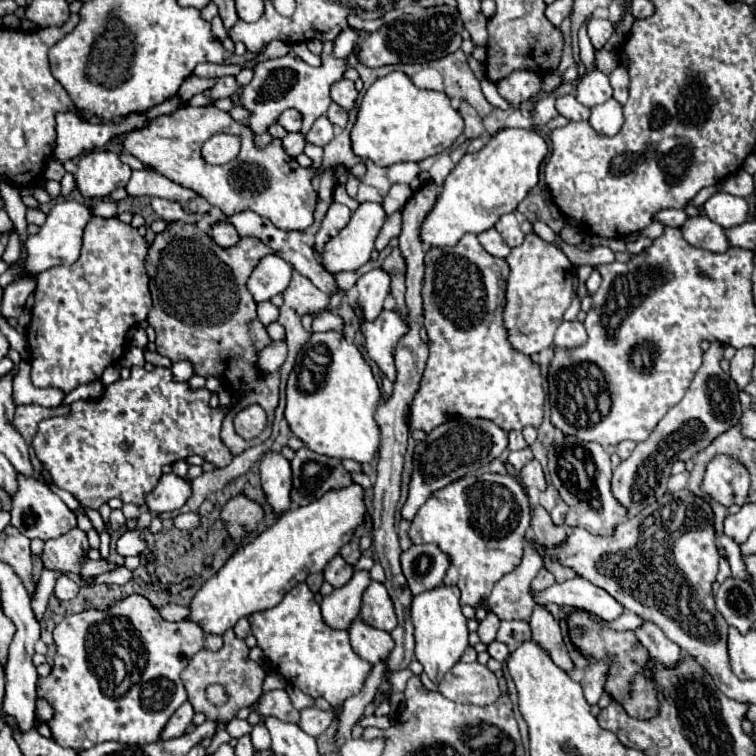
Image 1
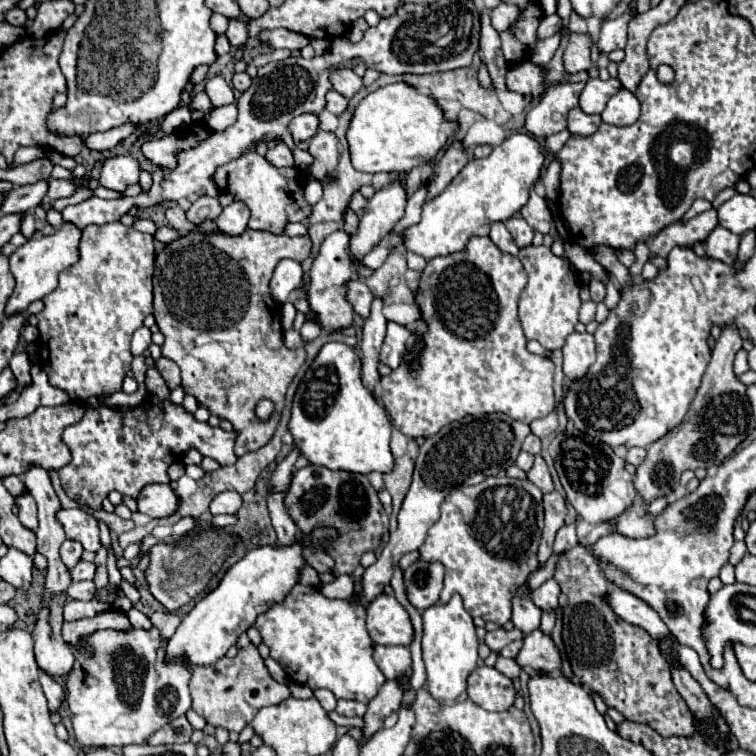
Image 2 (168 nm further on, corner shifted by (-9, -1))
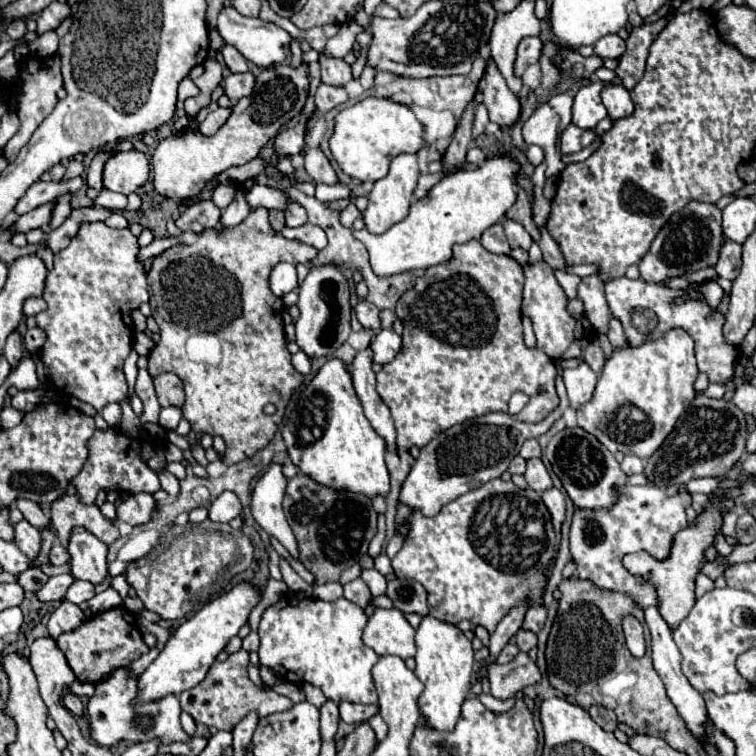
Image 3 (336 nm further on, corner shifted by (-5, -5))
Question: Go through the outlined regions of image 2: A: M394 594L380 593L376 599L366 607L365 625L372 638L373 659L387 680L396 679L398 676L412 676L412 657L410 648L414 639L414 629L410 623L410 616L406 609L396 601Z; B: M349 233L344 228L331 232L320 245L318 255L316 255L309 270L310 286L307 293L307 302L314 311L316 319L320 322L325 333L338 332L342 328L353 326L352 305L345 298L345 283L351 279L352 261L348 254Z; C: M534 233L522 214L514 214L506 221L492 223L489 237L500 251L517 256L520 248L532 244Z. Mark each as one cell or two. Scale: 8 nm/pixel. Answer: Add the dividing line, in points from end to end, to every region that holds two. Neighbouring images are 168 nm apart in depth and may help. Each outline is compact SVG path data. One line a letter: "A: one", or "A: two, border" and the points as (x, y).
A: two, border (374, 644), (401, 644), (407, 647)
B: one
C: two, border (503, 221), (513, 241), (519, 248)

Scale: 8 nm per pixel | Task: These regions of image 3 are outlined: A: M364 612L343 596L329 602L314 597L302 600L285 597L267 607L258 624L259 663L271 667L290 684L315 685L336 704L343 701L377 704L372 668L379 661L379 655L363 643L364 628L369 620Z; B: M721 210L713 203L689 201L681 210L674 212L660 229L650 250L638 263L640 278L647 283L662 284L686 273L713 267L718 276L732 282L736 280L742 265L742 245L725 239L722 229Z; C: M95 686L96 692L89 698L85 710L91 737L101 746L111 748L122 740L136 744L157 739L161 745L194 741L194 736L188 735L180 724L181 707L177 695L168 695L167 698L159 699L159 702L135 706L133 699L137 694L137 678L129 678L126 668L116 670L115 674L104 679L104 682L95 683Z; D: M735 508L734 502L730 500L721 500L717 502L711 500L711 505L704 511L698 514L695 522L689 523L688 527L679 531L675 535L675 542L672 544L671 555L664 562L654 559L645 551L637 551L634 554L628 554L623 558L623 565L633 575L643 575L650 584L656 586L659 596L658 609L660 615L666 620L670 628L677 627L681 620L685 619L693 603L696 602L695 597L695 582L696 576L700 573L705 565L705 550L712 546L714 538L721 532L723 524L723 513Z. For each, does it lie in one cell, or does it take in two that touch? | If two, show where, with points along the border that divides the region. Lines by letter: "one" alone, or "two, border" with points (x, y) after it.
A: one
B: two, border (724, 238), (718, 253), (713, 267)
C: one
D: one

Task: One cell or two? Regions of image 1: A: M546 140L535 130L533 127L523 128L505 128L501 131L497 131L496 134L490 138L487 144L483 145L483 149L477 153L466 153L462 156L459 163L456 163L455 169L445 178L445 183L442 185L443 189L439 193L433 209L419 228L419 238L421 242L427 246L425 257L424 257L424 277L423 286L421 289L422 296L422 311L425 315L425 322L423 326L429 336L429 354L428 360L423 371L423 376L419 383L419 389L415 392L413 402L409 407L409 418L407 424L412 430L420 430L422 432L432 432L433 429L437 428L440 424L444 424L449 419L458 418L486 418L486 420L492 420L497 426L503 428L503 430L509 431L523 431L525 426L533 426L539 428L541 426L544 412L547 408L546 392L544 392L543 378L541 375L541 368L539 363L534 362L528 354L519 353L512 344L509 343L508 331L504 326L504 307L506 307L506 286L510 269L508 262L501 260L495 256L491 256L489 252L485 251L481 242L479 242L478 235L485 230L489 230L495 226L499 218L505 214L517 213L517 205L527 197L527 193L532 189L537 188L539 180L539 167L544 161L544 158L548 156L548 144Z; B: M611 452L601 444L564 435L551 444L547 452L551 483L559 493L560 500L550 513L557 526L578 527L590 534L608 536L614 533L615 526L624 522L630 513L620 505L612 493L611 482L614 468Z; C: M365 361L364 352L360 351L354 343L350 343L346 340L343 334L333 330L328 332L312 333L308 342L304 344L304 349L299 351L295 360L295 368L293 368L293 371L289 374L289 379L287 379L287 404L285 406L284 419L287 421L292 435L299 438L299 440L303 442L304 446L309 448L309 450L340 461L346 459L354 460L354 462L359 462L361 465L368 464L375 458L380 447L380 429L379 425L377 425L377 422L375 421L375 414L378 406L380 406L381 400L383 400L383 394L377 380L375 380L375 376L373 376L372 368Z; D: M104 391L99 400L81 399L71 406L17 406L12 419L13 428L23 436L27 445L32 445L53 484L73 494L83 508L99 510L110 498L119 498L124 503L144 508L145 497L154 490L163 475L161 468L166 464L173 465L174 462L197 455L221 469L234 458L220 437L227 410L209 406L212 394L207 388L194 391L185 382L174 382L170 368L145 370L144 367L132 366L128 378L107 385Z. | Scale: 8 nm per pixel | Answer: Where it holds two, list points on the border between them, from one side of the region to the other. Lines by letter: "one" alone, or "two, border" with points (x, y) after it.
A: two, border (477, 235), (472, 232), (466, 232), (453, 245), (427, 247)
B: two, border (560, 499), (568, 507), (563, 520), (564, 524)
C: one
D: two, border (70, 406), (68, 413), (43, 419), (37, 425), (36, 433), (31, 441), (32, 444)

